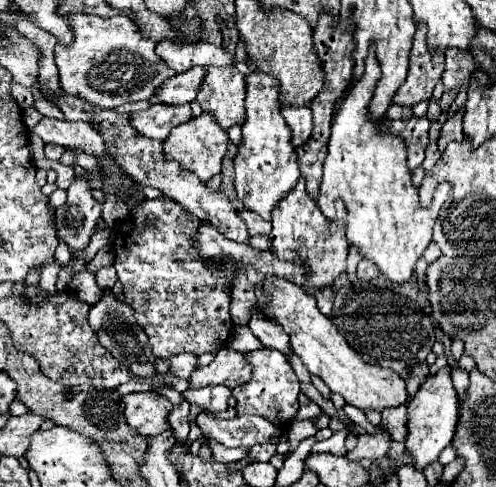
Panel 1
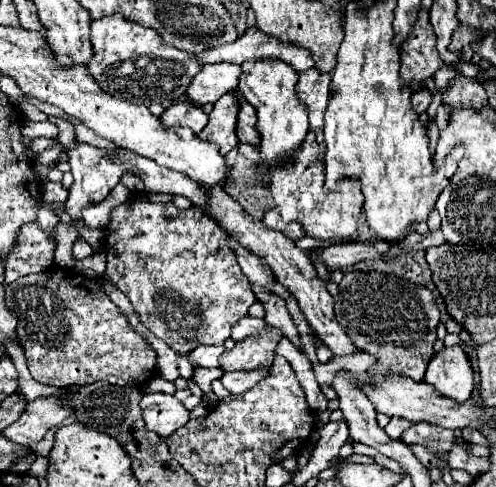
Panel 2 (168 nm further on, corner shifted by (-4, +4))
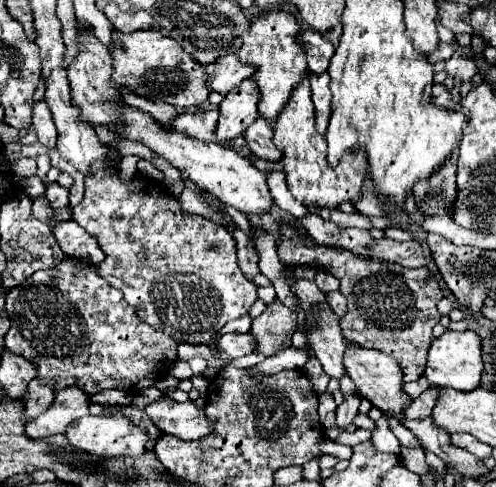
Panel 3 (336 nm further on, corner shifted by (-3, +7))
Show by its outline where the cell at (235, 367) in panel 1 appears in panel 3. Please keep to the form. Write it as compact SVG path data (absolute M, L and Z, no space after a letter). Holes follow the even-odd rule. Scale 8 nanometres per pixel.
M280 301L268 305L268 309L252 321L250 335L256 341L256 353L272 355L278 349L292 345L296 331L296 313L284 307Z

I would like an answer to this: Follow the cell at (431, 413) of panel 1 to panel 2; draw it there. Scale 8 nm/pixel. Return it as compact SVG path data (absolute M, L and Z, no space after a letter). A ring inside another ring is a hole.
M457 344L435 352L427 366L425 382L433 384L437 392L453 400L469 400L475 388L475 378L463 346Z

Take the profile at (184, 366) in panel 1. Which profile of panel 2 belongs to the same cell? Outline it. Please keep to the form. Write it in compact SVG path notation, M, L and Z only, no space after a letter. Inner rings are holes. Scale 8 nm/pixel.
M199 346L191 352L191 358L199 362L205 368L217 368L219 366L219 356L225 352L225 346Z

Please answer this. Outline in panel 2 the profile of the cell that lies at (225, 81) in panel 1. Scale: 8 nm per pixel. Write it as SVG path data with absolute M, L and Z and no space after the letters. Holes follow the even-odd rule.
M239 96L239 102L243 102L241 112L239 112L239 120L237 120L239 142L247 142L247 144L255 146L255 144L259 144L259 130L255 128L255 122L257 122L255 108L243 96Z

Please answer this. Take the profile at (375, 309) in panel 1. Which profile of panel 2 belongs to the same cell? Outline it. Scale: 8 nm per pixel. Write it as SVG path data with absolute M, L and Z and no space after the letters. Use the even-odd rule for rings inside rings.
M361 270L345 272L337 288L337 320L359 350L377 358L371 374L403 374L421 382L433 356L433 342L437 338L435 328L441 320L441 312L431 290L407 278Z

